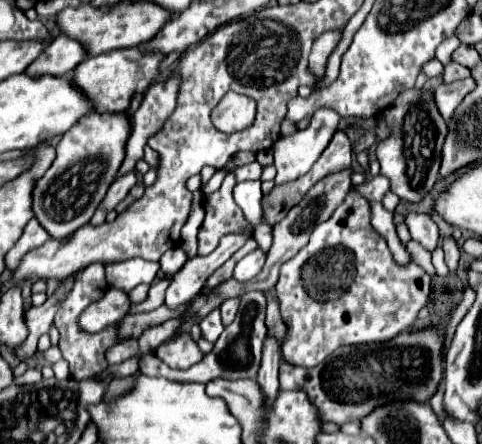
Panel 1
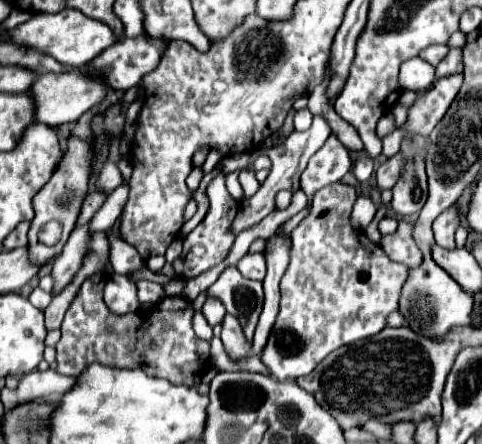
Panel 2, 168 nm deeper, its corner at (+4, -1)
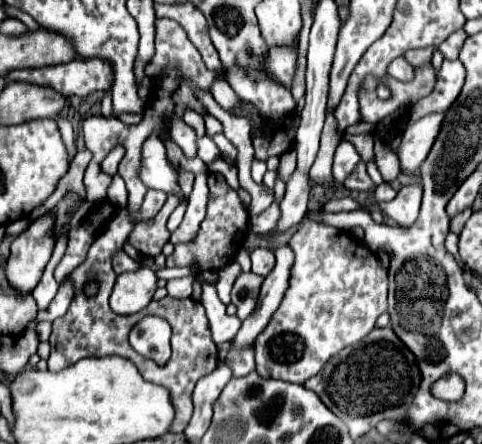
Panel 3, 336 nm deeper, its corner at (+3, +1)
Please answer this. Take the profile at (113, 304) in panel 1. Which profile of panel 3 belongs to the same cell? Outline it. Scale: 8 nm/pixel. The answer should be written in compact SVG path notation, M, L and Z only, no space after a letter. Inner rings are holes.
M141 266L137 272L125 272L117 276L111 294L111 310L119 316L129 316L143 310L157 290L157 274L149 266Z

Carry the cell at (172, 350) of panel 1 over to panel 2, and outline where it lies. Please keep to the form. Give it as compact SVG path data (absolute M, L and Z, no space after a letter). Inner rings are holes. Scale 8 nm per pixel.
M102 274L90 276L74 296L66 316L62 320L62 338L56 344L56 362L60 374L80 376L94 358L104 366L114 368L144 368L148 376L166 378L174 384L196 386L202 378L202 372L208 368L210 342L196 338L192 332L192 302L182 296L172 296L160 300L150 314L126 314L112 316L102 300Z

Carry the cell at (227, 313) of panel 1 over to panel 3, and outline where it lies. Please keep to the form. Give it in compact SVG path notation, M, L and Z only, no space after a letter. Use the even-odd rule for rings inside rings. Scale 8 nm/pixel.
M231 348L229 354L229 364L231 364L231 370L233 370L233 376L235 378L241 378L249 372L255 370L255 356L253 356L253 348L245 348L245 350L235 350Z

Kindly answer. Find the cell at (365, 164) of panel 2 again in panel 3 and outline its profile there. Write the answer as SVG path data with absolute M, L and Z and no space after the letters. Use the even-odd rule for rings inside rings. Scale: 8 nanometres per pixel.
M341 140L341 144L335 150L332 174L337 183L342 184L345 179L353 172L353 168L359 164L361 156L357 154L355 146L347 140Z

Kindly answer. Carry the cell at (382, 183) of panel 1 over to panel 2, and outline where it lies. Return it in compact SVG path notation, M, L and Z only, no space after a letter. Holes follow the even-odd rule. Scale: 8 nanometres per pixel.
M392 156L376 170L376 186L380 190L390 190L396 184L396 180L400 176L400 164L402 164L402 158Z

